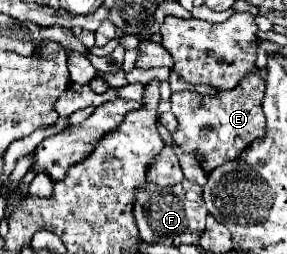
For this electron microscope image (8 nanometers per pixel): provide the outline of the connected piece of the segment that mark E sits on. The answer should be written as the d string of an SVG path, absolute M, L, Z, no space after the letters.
M258 74L246 76L234 90L220 92L218 96L200 96L196 92L174 92L172 94L172 112L178 118L178 130L172 132L174 142L194 156L206 172L216 166L236 160L254 138L264 136L266 118L262 112L266 82Z

